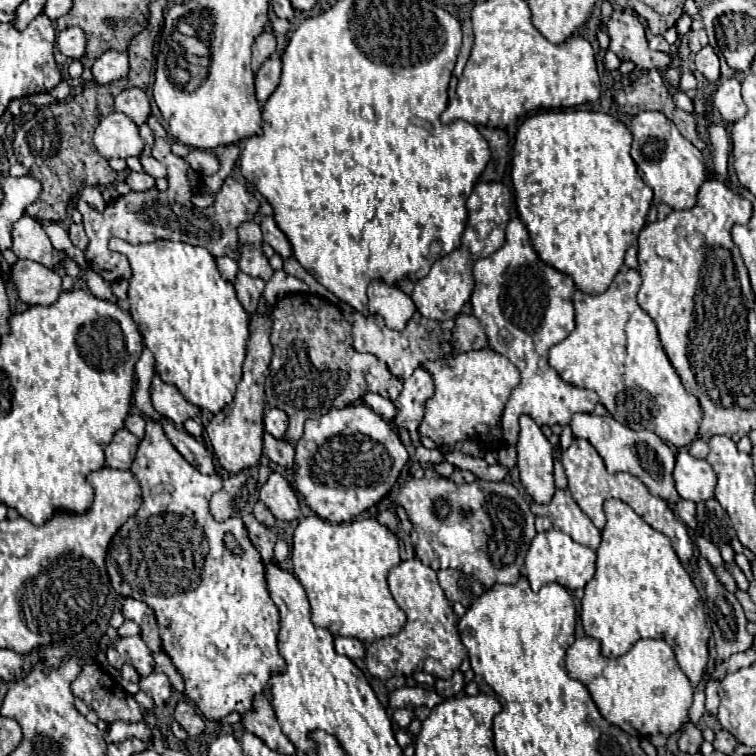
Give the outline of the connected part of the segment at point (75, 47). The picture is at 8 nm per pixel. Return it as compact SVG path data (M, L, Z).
M68 27L58 35L58 49L70 59L82 59L86 53L86 37L80 27Z

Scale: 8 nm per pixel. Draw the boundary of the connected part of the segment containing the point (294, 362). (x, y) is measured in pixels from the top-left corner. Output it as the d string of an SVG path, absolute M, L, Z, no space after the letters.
M292 293L276 303L272 311L270 343L274 347L274 353L270 363L270 375L266 379L266 401L268 405L286 411L288 429L284 439L290 443L296 443L302 437L302 427L306 419L326 415L334 403L338 403L338 409L344 409L354 401L360 401L368 393L378 393L384 399L392 401L400 393L400 381L394 379L390 371L386 371L386 365L382 361L378 361L374 355L354 351L350 343L350 325L342 317L340 309L314 293Z

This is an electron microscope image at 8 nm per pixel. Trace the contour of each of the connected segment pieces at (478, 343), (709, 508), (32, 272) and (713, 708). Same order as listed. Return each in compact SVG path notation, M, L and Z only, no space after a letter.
M458 315L454 329L454 345L458 351L482 349L488 345L482 323L474 315Z
M716 499L698 503L696 521L698 521L698 525L696 525L698 535L712 541L716 547L730 545L730 541L736 539L736 531L732 529L732 523L730 523L726 511L720 507L720 503Z
M22 259L12 265L12 283L20 299L28 305L50 305L62 291L62 281L52 269Z
M710 681L710 683L706 685L706 711L708 711L712 717L718 713L718 703L720 703L718 693L716 693L718 687L720 687L718 681Z

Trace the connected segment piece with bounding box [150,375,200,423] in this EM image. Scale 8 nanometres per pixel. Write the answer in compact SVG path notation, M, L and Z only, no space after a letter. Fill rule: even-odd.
M154 375L154 379L152 379L150 393L152 393L154 409L160 415L172 419L174 423L184 423L186 419L196 419L200 415L200 409L196 405L186 401L174 385L160 381L158 375Z

